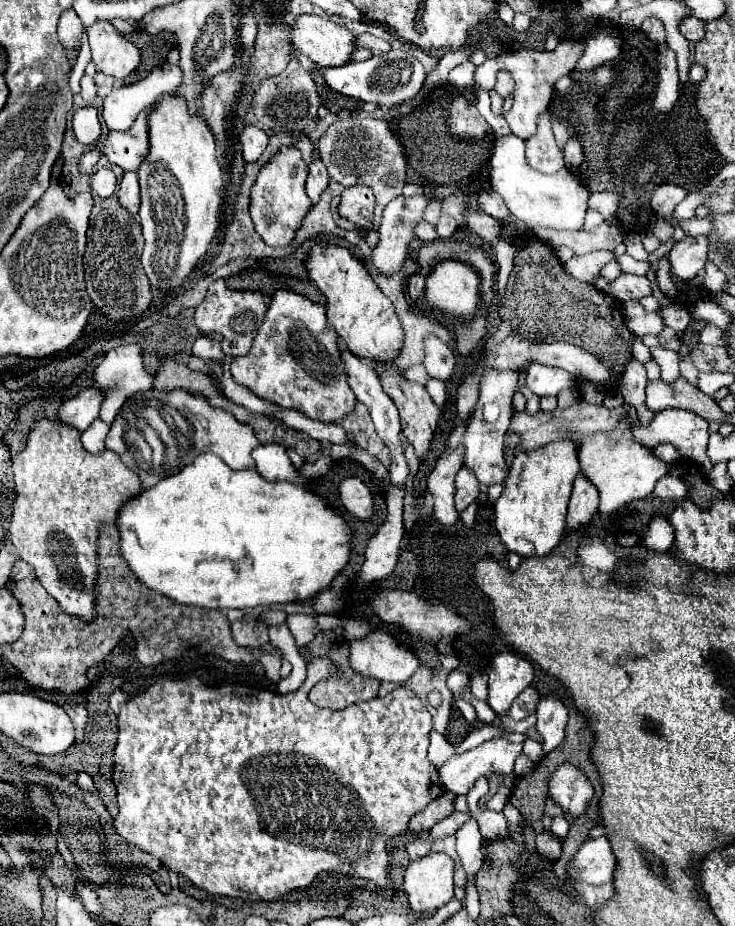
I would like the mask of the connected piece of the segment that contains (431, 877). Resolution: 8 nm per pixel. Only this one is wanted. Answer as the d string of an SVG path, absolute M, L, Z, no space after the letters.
M431 852L409 862L405 870L405 890L411 910L441 908L453 898L455 862L445 852Z

